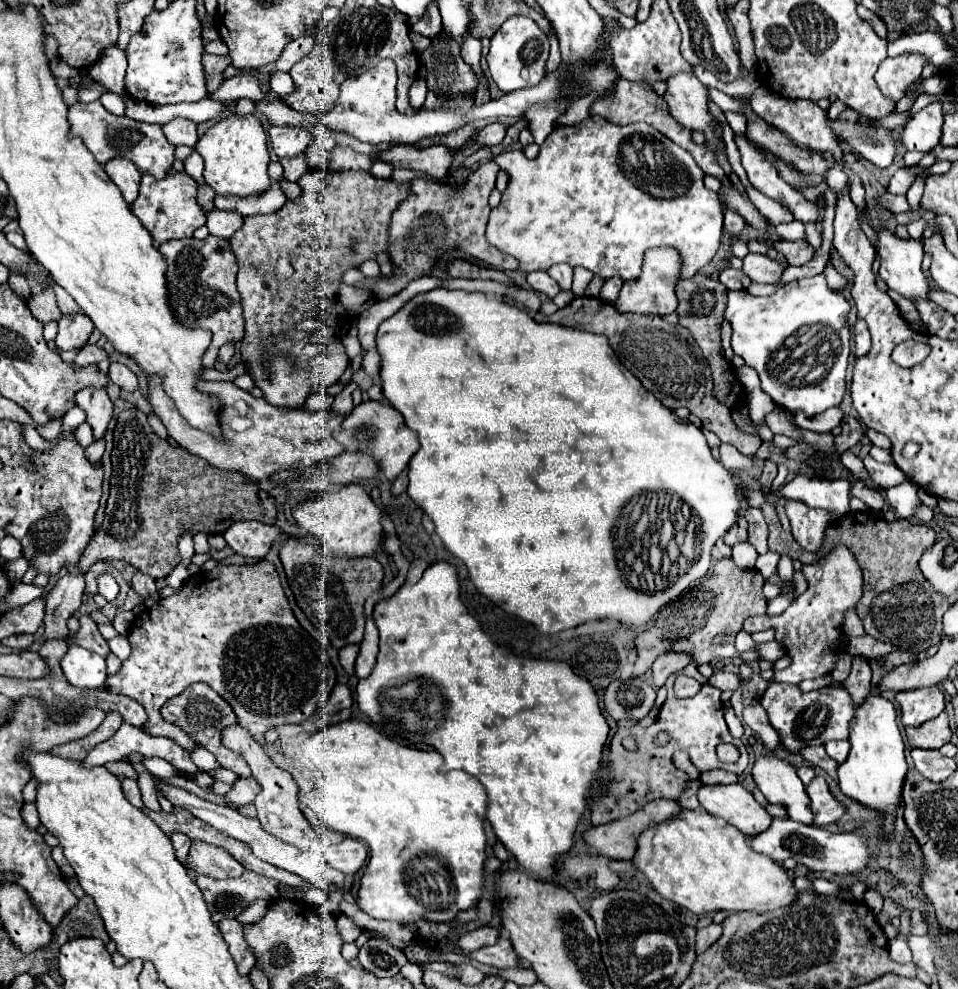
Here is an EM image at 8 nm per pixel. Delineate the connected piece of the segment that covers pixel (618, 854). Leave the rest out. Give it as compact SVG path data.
M653 800L629 816L589 828L583 834L583 840L587 846L597 848L601 856L611 860L631 860L635 854L635 836L677 812L681 812L681 808L675 800Z

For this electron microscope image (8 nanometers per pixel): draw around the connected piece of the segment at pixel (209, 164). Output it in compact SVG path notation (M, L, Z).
M231 114L223 120L219 120L215 126L211 126L201 140L197 142L195 150L205 160L205 180L217 194L239 194L239 196L251 196L259 194L265 188L269 188L271 180L267 176L267 164L269 164L269 152L265 142L265 130L257 116L247 114Z

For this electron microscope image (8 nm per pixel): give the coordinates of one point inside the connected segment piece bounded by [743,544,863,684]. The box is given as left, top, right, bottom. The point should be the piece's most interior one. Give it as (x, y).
(812, 623)

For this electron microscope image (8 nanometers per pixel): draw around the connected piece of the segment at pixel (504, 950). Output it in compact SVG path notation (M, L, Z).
M501 938L497 944L493 946L485 946L479 948L471 954L467 954L471 960L477 960L481 964L493 966L497 970L507 970L507 968L521 968L519 966L519 958L511 946L511 942L507 938Z

